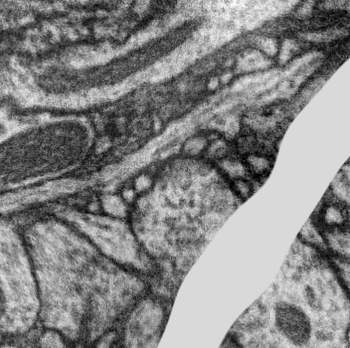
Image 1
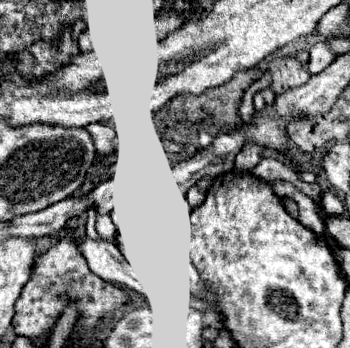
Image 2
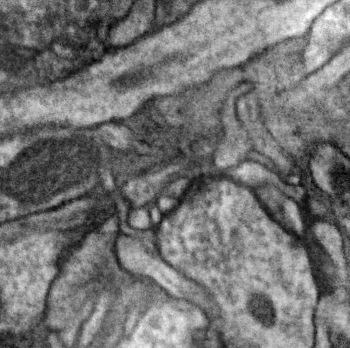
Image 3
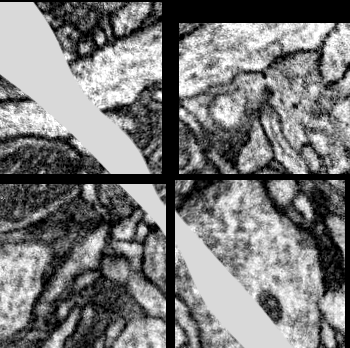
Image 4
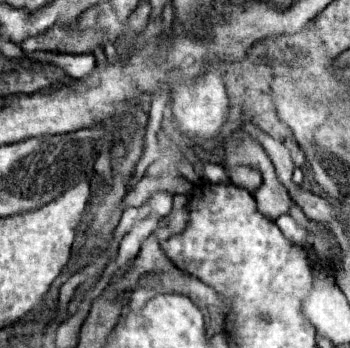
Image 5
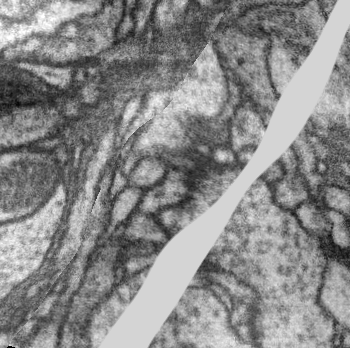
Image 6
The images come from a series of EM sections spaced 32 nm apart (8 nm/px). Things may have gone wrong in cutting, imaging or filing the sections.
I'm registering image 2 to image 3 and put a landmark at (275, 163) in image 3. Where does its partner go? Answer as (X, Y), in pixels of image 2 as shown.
(292, 160)

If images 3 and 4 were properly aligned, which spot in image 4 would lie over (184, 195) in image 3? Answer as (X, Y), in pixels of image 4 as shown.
(192, 189)

